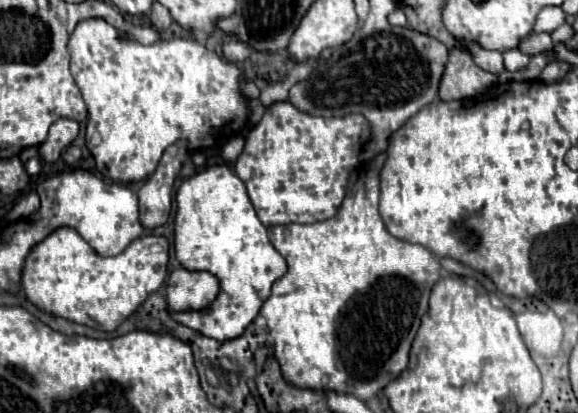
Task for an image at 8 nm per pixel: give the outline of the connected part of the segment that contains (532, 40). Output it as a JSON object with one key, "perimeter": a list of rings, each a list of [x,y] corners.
{"perimeter":[[[531,34],[527,38],[523,38],[523,42],[519,42],[517,46],[523,54],[539,54],[539,52],[549,52],[553,50],[553,40],[549,34]]]}

